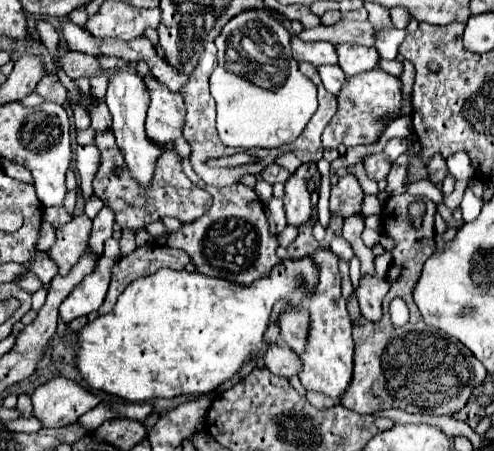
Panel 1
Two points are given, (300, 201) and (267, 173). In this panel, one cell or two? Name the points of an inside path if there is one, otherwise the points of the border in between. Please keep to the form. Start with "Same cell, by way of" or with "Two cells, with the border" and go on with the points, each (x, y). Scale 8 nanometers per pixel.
Two cells, with the border (283, 183), (286, 183), (286, 180), (290, 177), (291, 173)

